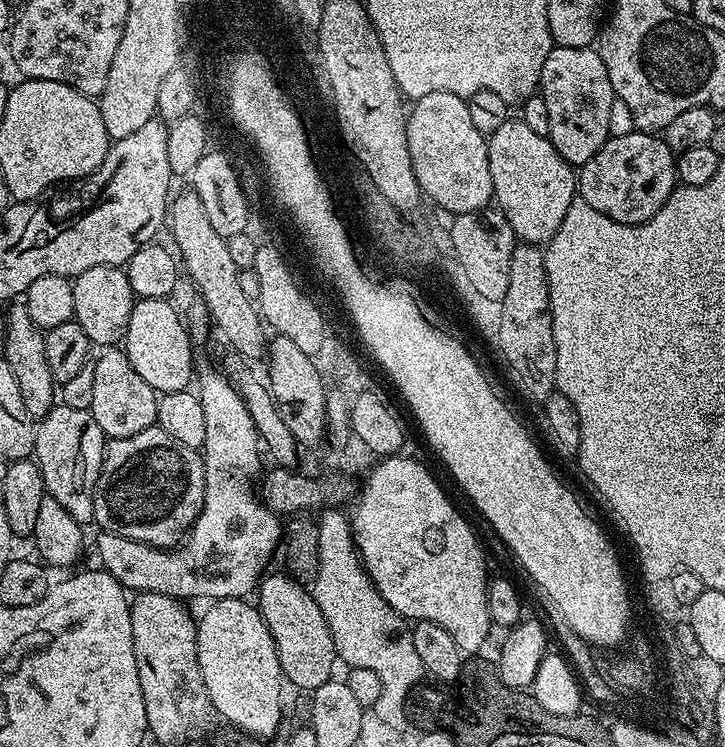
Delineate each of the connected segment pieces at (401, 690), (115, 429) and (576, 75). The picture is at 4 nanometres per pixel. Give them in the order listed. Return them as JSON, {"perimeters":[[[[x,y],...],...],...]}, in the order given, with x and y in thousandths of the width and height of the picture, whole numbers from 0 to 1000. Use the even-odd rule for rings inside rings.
{"perimeters":[[[[488,720],[474,734],[452,734],[447,723],[439,723],[439,768],[428,791],[439,806],[439,817],[444,817],[444,827],[450,827],[450,838],[455,838],[468,888],[521,902],[527,912],[527,930],[517,946],[521,961],[550,976],[560,964],[563,933],[586,904],[582,881],[571,871],[564,831],[546,821],[516,784],[491,738]]],[[[154,463],[139,471],[143,473],[138,478],[134,475],[127,487],[130,538],[124,550],[130,565],[141,570],[145,585],[156,589],[196,581],[196,576],[215,568],[218,527],[192,503],[190,495],[179,490],[179,479],[164,465]]],[[[761,63],[753,83],[748,83],[742,127],[753,137],[753,153],[759,153],[756,187],[783,220],[807,220],[830,201],[846,175],[847,124],[841,99],[836,99],[836,88],[821,63]]]]}

